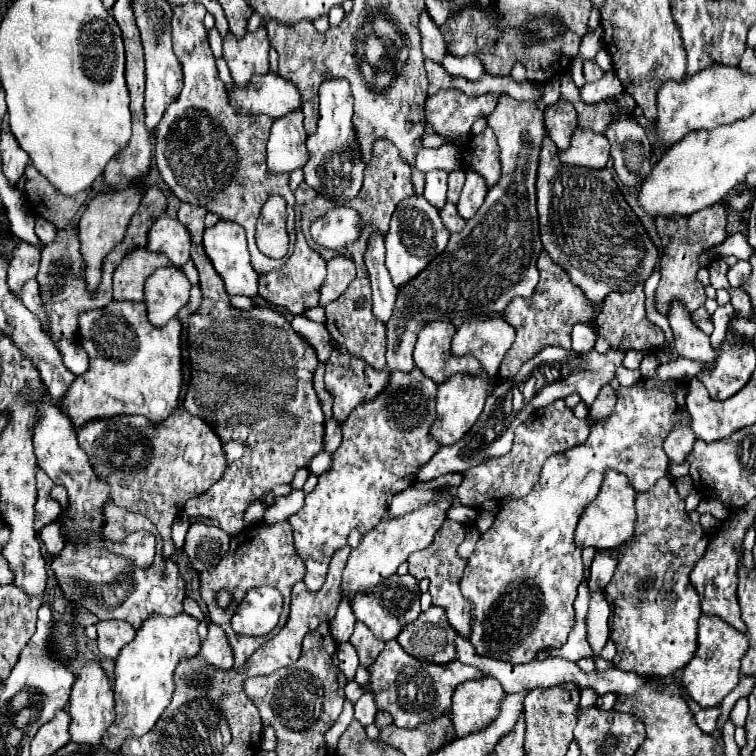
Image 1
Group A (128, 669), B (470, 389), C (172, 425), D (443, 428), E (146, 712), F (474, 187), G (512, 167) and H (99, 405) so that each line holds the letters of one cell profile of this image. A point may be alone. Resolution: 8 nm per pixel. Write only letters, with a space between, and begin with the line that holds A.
A E
B D
C
F
G
H

